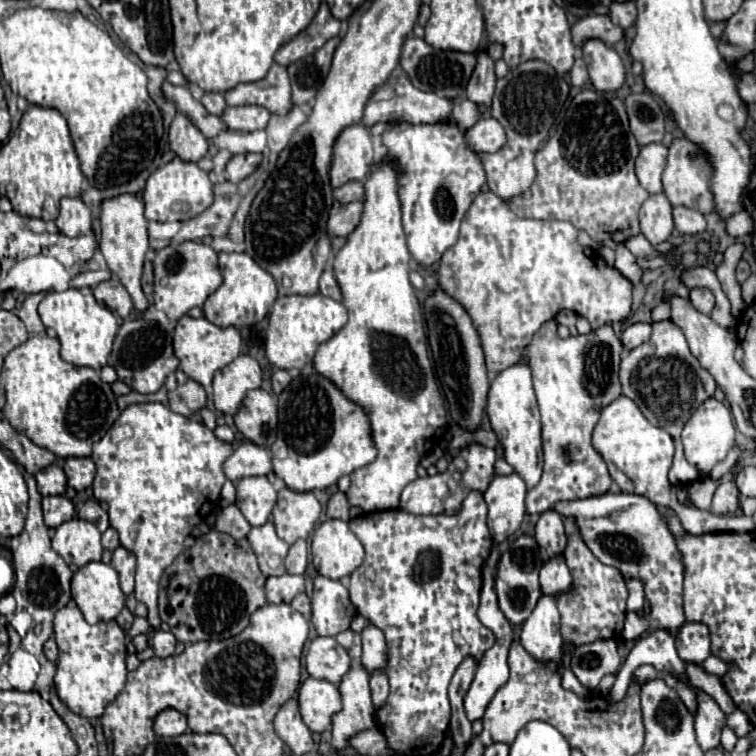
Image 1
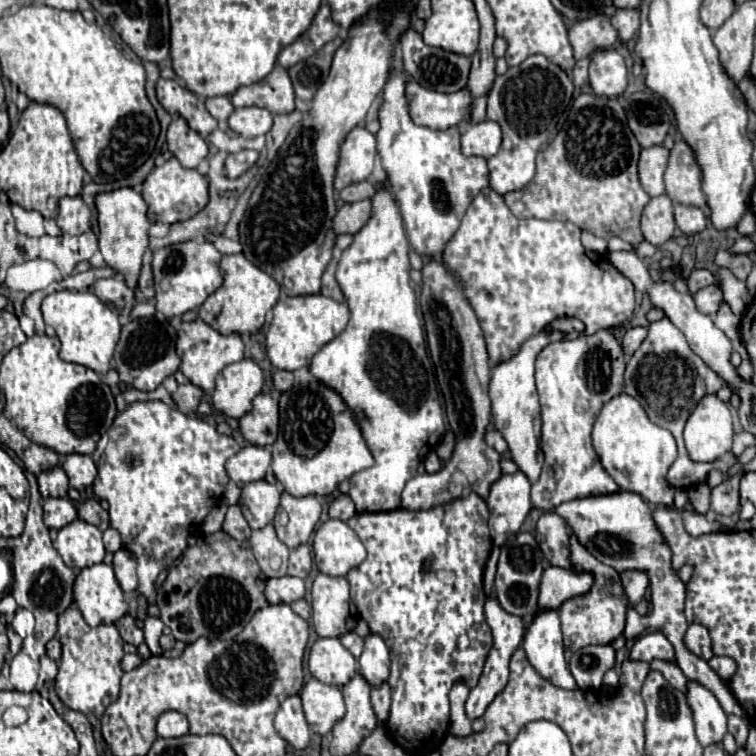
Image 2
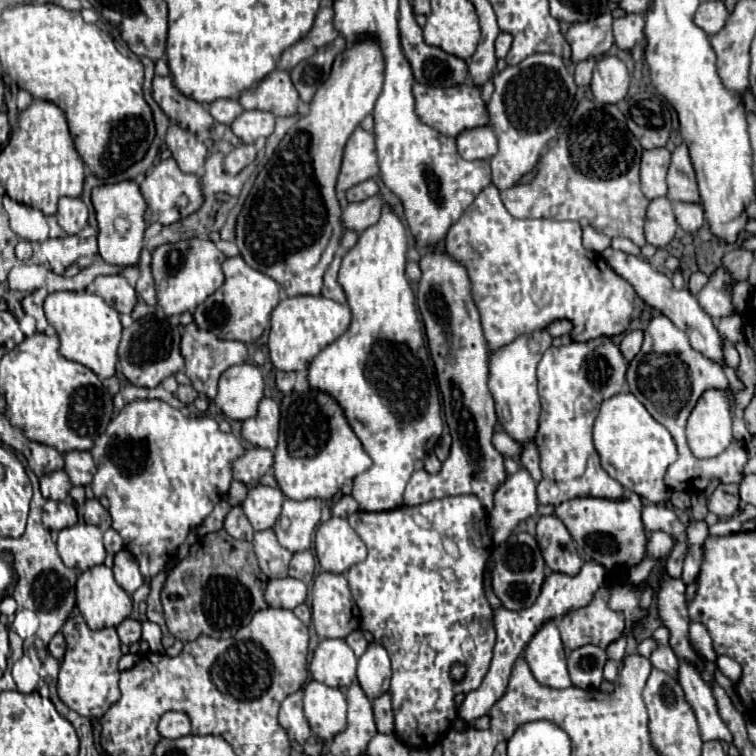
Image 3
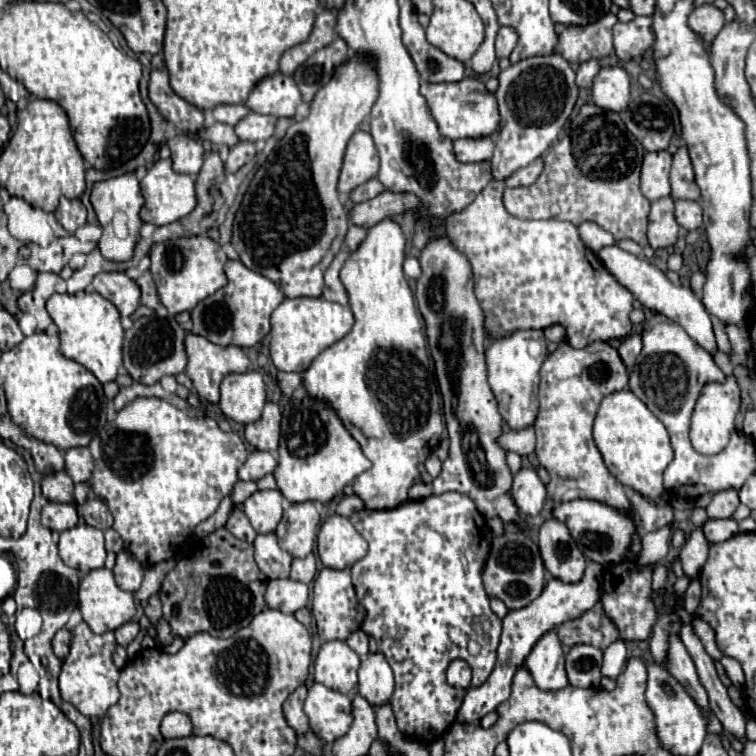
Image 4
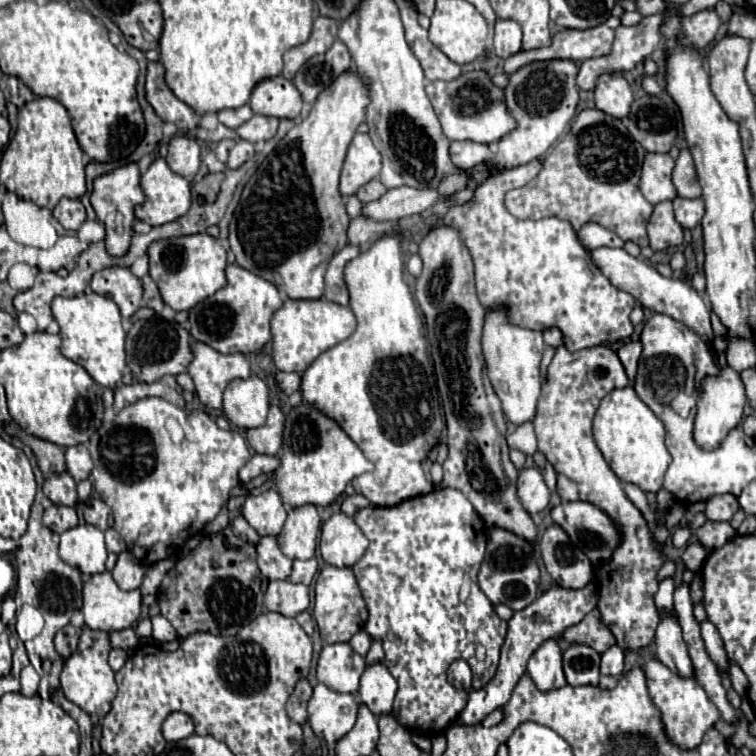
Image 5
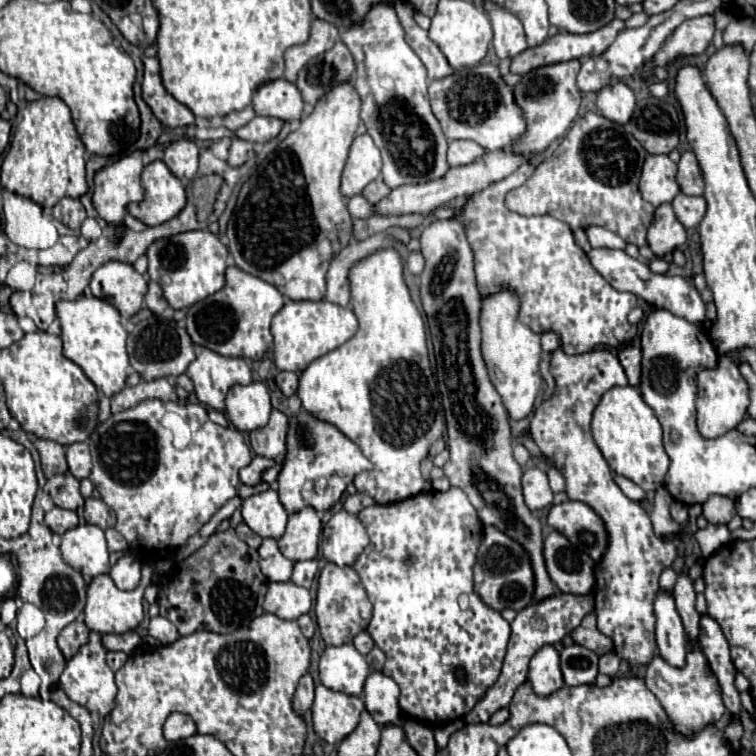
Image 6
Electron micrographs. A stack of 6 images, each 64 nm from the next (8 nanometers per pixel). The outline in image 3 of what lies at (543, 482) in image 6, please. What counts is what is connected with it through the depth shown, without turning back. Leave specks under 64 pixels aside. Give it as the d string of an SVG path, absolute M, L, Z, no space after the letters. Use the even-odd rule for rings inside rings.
M520 468L494 492L494 506L490 510L490 532L494 542L502 544L522 520L536 514L536 508L536 482Z

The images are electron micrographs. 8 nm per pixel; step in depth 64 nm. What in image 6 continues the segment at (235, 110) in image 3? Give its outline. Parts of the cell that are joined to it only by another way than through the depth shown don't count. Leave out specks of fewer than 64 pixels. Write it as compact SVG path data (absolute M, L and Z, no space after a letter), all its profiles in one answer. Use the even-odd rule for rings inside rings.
M246 106L244 110L238 110L238 112L230 112L222 118L222 124L228 128L228 130L238 130L240 126L248 124L252 118L254 118L254 108L252 106Z

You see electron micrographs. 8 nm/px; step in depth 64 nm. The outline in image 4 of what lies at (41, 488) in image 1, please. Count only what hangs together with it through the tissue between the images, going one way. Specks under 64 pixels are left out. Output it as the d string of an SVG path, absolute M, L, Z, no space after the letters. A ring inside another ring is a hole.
M56 472L42 478L42 494L52 502L74 502L74 482L66 472Z

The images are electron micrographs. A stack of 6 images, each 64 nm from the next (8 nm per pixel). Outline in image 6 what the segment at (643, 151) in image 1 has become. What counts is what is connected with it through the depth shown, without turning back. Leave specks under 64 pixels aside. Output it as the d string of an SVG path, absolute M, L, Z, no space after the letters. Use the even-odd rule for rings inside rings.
M648 156L642 166L640 194L652 206L672 202L680 192L676 184L676 164L668 156Z

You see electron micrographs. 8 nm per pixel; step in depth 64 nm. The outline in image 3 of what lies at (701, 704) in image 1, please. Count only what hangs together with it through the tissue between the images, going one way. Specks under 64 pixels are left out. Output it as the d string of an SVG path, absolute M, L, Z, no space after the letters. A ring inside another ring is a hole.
M680 662L678 682L680 682L682 690L686 692L688 704L694 708L702 740L704 742L720 740L720 742L733 744L732 735L720 718L714 694L710 692L710 686L700 678L696 668L692 668L686 662Z

